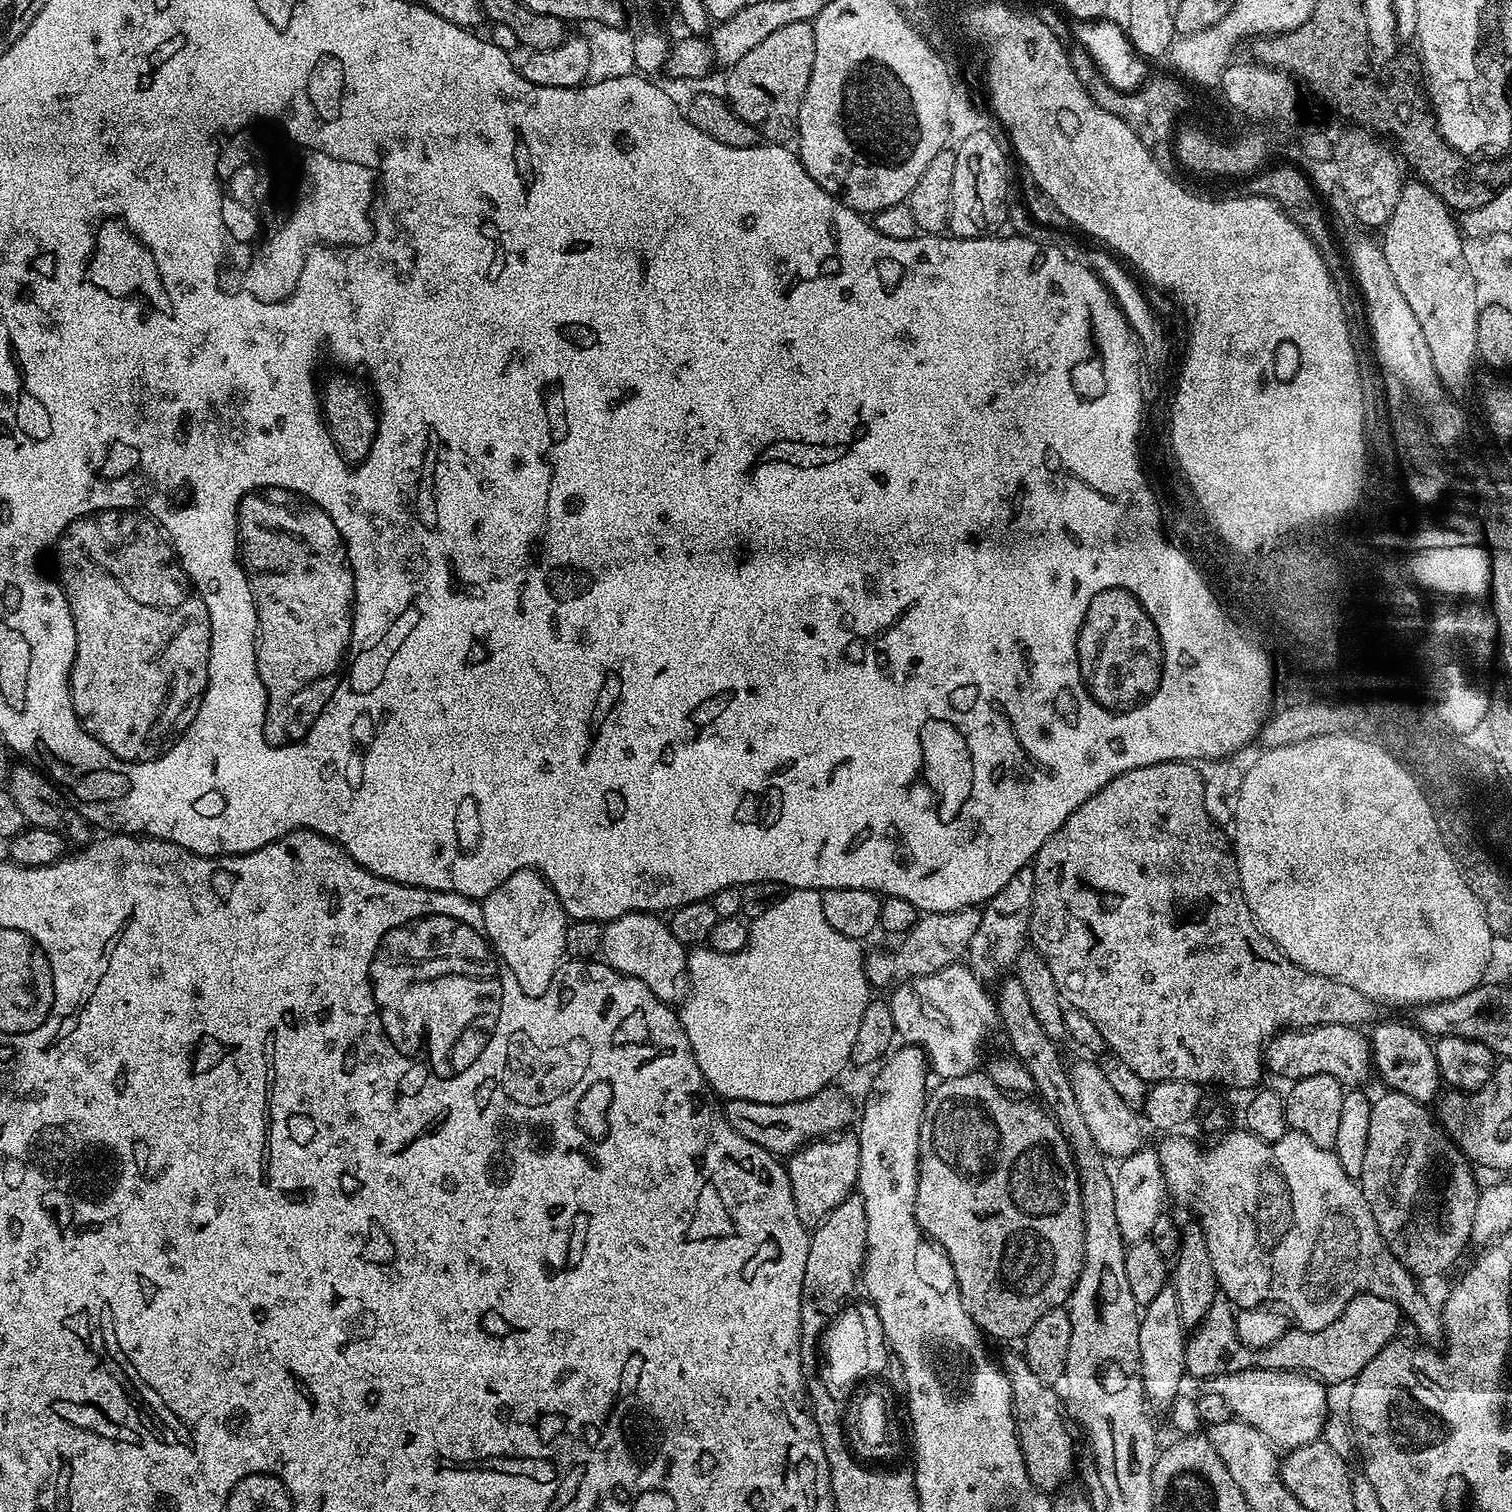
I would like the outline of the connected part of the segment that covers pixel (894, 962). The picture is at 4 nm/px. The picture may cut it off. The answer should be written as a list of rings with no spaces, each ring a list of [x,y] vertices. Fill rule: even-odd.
[[[979,907],[929,912],[921,915],[920,921],[904,933],[897,948],[884,948],[881,952],[869,951],[864,957],[864,969],[869,985],[873,989],[899,986],[911,982],[917,976],[929,976],[946,966],[963,961],[971,938],[978,931],[983,914]],[[892,984],[892,985],[891,985]]]

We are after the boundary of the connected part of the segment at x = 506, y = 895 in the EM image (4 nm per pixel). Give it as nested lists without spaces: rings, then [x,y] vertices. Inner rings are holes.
[[[535,869],[516,871],[484,897],[481,908],[489,943],[514,974],[527,997],[540,997],[549,989],[565,957],[565,930],[568,917],[556,892]]]

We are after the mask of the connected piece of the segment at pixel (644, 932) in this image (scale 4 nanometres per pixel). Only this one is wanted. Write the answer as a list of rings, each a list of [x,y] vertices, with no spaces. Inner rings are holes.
[[[631,912],[607,921],[599,955],[614,970],[638,978],[638,982],[646,982],[650,994],[665,1002],[676,1002],[681,999],[682,985],[688,975],[688,952],[685,945],[670,934],[667,923],[660,919],[659,915],[650,912]]]

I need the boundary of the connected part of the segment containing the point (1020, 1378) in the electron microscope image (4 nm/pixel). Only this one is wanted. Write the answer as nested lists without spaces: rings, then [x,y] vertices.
[[[1023,1355],[1008,1356],[1002,1360],[1004,1373],[1012,1387],[1012,1403],[1016,1414],[1016,1432],[1020,1435],[1020,1448],[1024,1454],[1028,1473],[1033,1484],[1041,1490],[1059,1489],[1072,1476],[1076,1464],[1076,1448],[1072,1445],[1072,1432],[1060,1413],[1062,1396],[1055,1392],[1047,1380],[1038,1378],[1024,1361]]]

